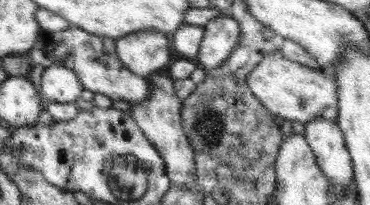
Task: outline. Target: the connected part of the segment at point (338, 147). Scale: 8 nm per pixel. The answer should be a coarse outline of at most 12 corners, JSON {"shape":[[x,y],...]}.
{"shape":[[334,120],[304,124],[305,139],[331,184],[348,186],[353,163]]}

